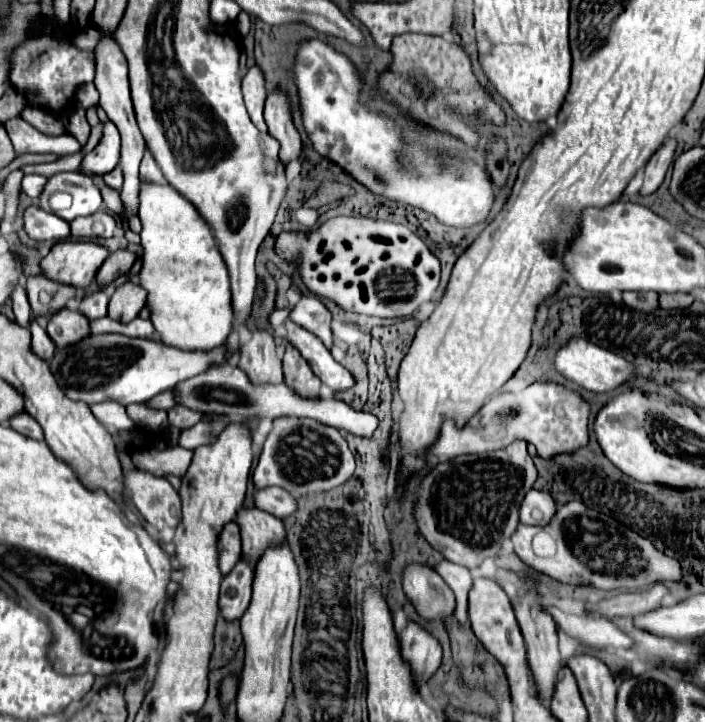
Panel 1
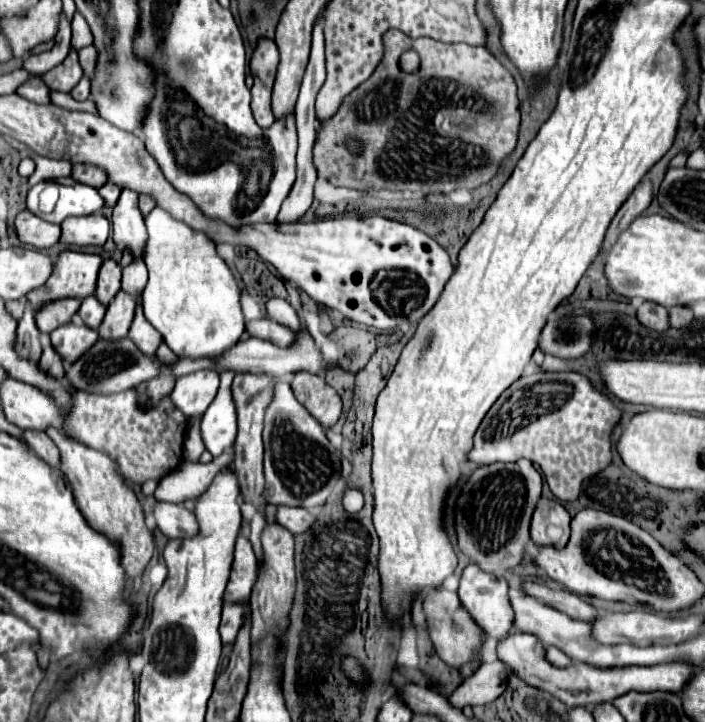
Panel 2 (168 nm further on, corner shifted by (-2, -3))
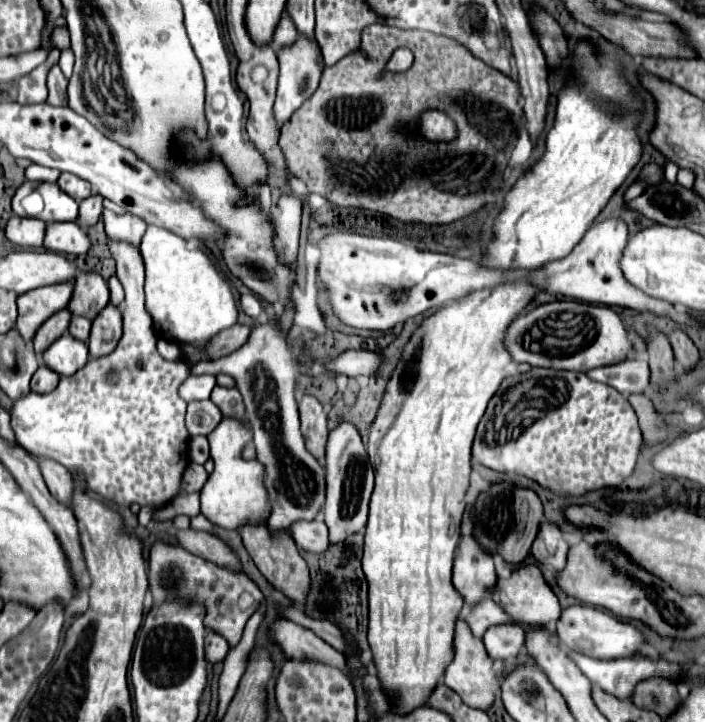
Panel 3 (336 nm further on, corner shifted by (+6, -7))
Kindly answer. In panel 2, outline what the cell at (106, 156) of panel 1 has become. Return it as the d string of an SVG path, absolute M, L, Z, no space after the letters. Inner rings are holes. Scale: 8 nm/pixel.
M73 165L73 173L71 173L73 179L77 179L77 183L85 183L89 187L103 187L105 185L105 173L93 165Z

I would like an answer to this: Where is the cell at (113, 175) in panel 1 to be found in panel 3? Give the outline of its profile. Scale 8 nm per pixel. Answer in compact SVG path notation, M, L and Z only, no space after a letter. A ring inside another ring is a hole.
M91 195L91 197L83 199L79 203L79 207L81 207L81 211L79 211L77 223L81 227L91 227L91 225L95 225L101 219L101 213L103 213L103 197L101 195Z

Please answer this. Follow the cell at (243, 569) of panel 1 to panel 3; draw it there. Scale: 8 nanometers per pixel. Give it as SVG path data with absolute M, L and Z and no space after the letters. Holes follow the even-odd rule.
M207 631L207 637L205 637L205 657L207 657L207 661L219 663L219 661L225 659L227 651L229 651L227 641L221 635L217 635L215 631Z

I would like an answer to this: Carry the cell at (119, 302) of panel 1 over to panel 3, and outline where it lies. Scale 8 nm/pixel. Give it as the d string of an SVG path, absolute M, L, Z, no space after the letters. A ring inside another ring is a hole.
M109 303L95 319L93 319L93 327L91 327L91 337L87 341L89 353L93 357L105 357L109 355L123 333L123 317L117 305Z

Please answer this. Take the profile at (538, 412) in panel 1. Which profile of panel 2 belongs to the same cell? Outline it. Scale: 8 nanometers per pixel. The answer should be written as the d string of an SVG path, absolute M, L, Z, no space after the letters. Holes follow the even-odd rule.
M541 371L537 373L537 379L533 383L529 379L519 379L497 399L497 403L489 409L485 419L481 421L477 433L475 433L475 445L469 453L469 461L473 463L513 463L519 459L529 459L531 463L537 463L549 483L549 489L553 495L561 501L575 501L581 493L581 485L585 479L601 473L607 469L613 461L613 439L611 433L621 421L621 411L613 405L613 401L595 389L595 385L577 371L565 371L565 373L553 373L553 371Z

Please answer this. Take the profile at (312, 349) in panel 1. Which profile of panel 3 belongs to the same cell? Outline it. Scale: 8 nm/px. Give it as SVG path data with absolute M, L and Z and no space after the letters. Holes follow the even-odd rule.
M239 323L221 331L219 335L213 337L213 341L209 345L209 351L207 351L209 359L219 359L219 357L225 357L225 355L237 351L239 347L243 347L247 343L249 335L251 335L251 327L239 325Z

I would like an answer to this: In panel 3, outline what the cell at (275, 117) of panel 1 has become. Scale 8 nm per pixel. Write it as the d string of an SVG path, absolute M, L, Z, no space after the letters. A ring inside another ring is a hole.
M285 9L283 15L281 15L281 21L279 21L279 25L277 25L275 33L273 33L271 47L273 47L275 51L281 51L281 49L285 49L285 47L291 47L291 45L297 41L297 37L299 37L299 31L297 31L297 27L295 27L295 23L293 23L289 11Z

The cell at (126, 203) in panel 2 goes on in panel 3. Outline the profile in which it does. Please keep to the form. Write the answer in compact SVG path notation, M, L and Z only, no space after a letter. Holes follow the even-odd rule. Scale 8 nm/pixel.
M109 239L109 251L113 255L113 259L117 261L117 277L121 279L121 285L125 289L125 301L123 301L123 337L117 345L117 349L111 353L111 355L105 355L105 357L99 357L99 359L93 359L89 361L81 371L77 371L75 375L71 377L61 377L59 385L55 387L55 391L51 393L27 393L25 397L21 399L15 399L13 401L13 407L11 407L11 427L15 431L15 439L21 447L25 447L31 455L45 455L45 457L51 457L51 459L57 459L61 465L65 465L69 471L75 471L75 469L83 469L85 473L85 479L87 479L87 487L89 491L93 493L99 493L101 497L105 499L115 499L117 505L131 505L131 503L139 503L141 507L143 505L157 505L157 503L165 503L169 501L175 493L177 493L177 487L179 487L179 481L181 481L181 475L189 463L189 457L187 457L187 445L189 445L189 435L187 435L187 429L185 429L185 401L179 397L177 389L179 385L183 383L183 379L187 379L189 371L185 369L185 363L179 359L179 361L165 361L159 357L157 349L155 349L155 343L157 343L157 333L153 331L153 323L149 319L149 315L145 313L145 295L143 295L143 283L145 283L145 269L143 269L143 263L141 263L141 251L131 245L131 243L125 243L125 241L113 241Z

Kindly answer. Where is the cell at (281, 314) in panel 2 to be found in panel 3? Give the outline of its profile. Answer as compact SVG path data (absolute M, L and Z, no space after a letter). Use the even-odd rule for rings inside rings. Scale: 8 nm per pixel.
M241 295L241 309L243 309L249 317L253 317L253 319L257 319L259 315L265 313L259 297L255 297L255 295Z

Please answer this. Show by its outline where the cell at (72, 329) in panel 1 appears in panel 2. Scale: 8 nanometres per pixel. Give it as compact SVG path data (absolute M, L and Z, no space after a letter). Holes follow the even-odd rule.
M75 323L61 325L51 333L53 349L67 363L75 363L85 351L89 351L89 347L95 345L97 339L99 339L97 331L93 331L85 325L75 325Z

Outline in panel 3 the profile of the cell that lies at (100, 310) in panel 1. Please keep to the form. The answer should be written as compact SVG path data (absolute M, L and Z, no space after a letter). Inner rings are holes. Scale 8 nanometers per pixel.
M75 315L75 317L71 319L69 333L71 333L75 339L87 341L87 337L89 337L89 331L91 331L91 321L89 321L87 317L79 317L79 315Z

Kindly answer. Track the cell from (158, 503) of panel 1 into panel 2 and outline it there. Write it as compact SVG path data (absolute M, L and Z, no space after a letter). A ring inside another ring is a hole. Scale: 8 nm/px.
M157 503L155 519L157 519L157 527L169 539L191 539L199 533L199 523L197 523L195 515L191 511L187 511L183 505Z

